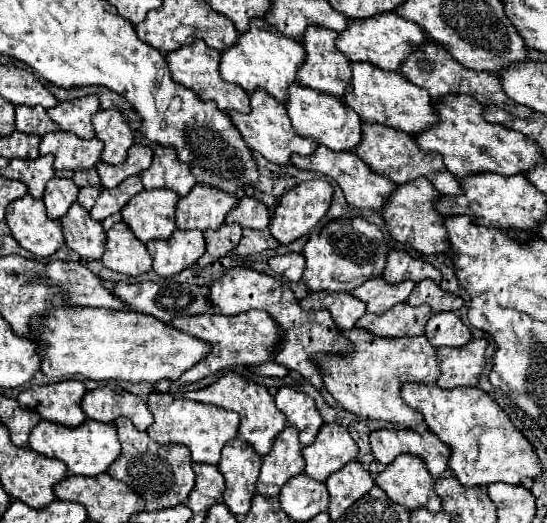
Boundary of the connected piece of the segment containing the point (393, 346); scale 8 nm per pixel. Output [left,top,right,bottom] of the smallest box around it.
[312,329,440,427]

